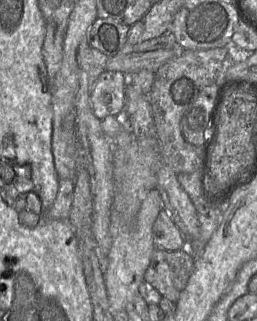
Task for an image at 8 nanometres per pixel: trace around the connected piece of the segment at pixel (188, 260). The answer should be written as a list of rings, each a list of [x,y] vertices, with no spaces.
[[[155,249],[145,280],[159,293],[176,303],[193,272],[195,258],[184,250]]]

